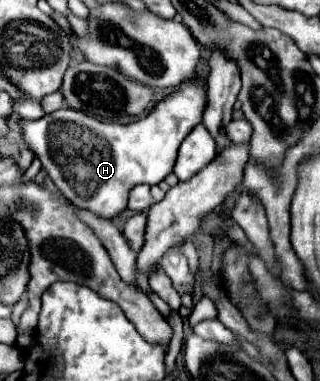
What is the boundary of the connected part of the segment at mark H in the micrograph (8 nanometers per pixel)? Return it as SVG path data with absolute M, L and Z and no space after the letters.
M194 78L186 80L186 84L180 84L180 88L172 94L168 94L162 102L156 104L156 108L146 116L132 124L114 124L114 122L100 122L84 112L76 112L72 108L60 108L52 114L46 114L38 120L26 120L18 118L18 126L22 128L22 136L30 150L38 156L42 162L42 168L48 172L52 182L58 186L58 190L78 208L86 208L98 216L114 218L122 210L126 210L128 192L136 184L158 184L162 182L174 168L176 152L182 144L182 140L188 136L188 132L202 122L202 112L206 108L206 90L204 84Z

